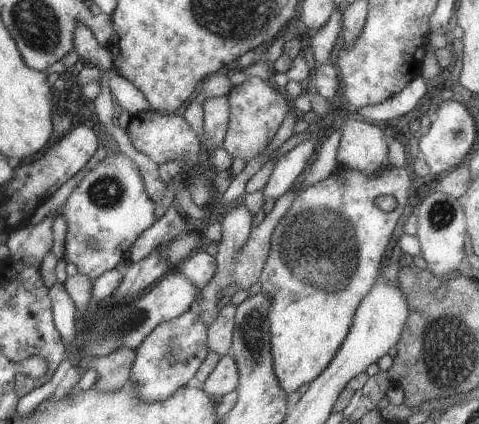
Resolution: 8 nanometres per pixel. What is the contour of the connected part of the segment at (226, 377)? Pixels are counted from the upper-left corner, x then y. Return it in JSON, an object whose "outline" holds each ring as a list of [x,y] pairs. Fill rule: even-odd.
{"outline":[[[231,354],[220,357],[216,367],[208,374],[200,389],[218,399],[235,389],[238,383],[237,365]]]}

